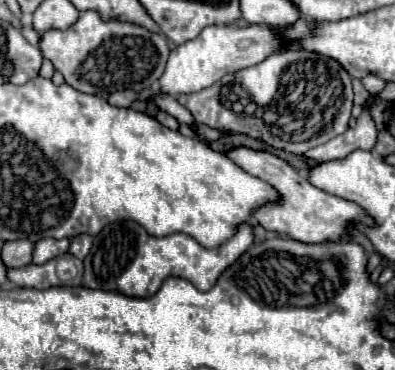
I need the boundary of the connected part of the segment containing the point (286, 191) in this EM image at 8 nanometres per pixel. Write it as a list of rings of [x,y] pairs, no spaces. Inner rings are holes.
[[[233,147],[225,155],[235,165],[239,165],[243,171],[263,179],[279,193],[279,197],[275,201],[265,203],[263,207],[257,207],[251,213],[251,217],[261,227],[265,227],[269,231],[285,233],[291,239],[297,239],[303,243],[323,243],[323,241],[341,239],[343,227],[347,227],[351,221],[361,221],[365,225],[373,225],[373,219],[367,217],[367,213],[359,205],[355,205],[347,199],[339,199],[337,195],[325,193],[323,189],[317,189],[315,185],[311,185],[307,181],[307,177],[303,173],[295,171],[289,163],[285,163],[283,159],[279,159],[267,151],[255,151],[249,147]]]

